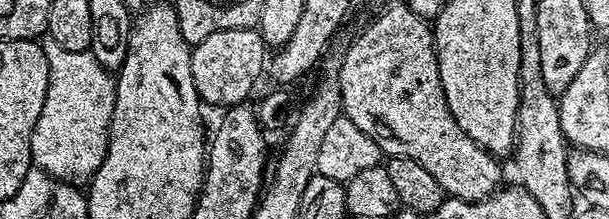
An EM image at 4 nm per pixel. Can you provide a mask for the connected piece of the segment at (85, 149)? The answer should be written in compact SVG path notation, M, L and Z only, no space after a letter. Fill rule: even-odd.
M50 38L43 41L42 47L48 63L48 89L46 90L46 102L42 102L42 114L38 114L38 122L30 138L32 163L63 183L84 186L100 169L108 153L108 127L114 114L116 82L110 75L109 69L101 66L94 59L91 51L67 52L62 50L62 46L58 46L58 42Z

